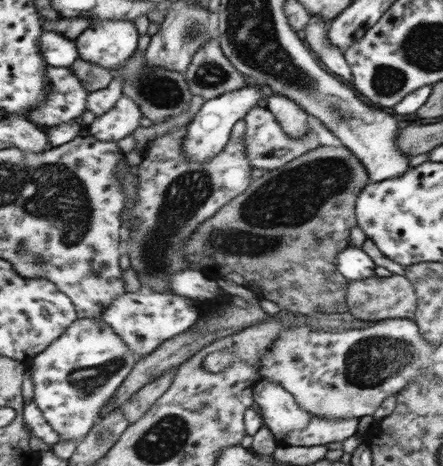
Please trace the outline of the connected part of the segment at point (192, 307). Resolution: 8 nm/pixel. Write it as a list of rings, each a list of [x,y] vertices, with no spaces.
[[[124,292],[116,296],[116,299],[102,312],[101,319],[106,322],[122,340],[124,344],[134,352],[137,360],[152,351],[155,351],[165,340],[182,334],[189,329],[199,318],[198,302],[192,298],[185,298],[172,292],[155,292],[149,295],[139,292]]]

